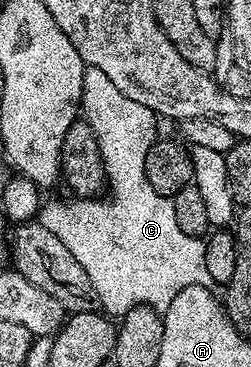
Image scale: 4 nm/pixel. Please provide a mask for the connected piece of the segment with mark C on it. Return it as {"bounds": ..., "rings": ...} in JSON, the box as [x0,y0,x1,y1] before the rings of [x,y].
{"bounds":[38,67,212,318],"rings":[[[85,67],[80,102],[83,119],[94,130],[98,150],[102,150],[112,204],[103,204],[100,198],[67,198],[61,204],[47,201],[40,209],[38,223],[74,254],[90,282],[94,282],[101,302],[108,300],[108,244],[116,244],[117,317],[123,318],[140,304],[166,309],[174,302],[174,294],[186,290],[186,286],[212,288],[206,271],[204,240],[184,233],[178,226],[178,214],[174,214],[173,197],[158,194],[150,186],[150,178],[146,178],[146,154],[150,154],[150,146],[158,138],[156,113],[142,106],[142,102],[126,98],[97,68]]]}

